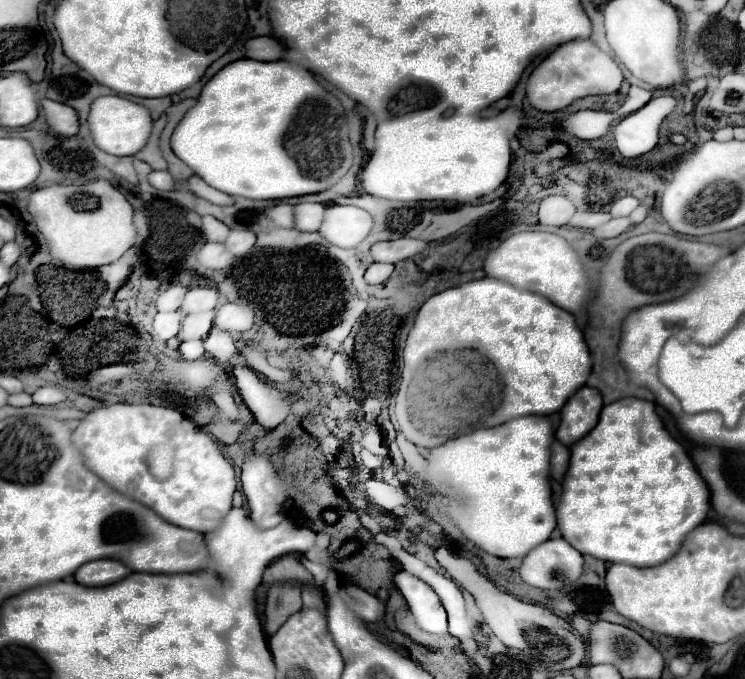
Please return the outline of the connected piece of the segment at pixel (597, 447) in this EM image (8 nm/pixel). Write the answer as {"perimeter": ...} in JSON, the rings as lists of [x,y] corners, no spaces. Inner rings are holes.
{"perimeter":[[[621,398],[601,410],[597,426],[579,442],[569,446],[569,470],[561,482],[563,494],[555,506],[561,536],[581,554],[605,562],[625,562],[631,566],[651,566],[669,560],[691,528],[705,522],[709,510],[709,490],[701,480],[685,448],[663,428],[655,414],[655,404],[639,398]]]}

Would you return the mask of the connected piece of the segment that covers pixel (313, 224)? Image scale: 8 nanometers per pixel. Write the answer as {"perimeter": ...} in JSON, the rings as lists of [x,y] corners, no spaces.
{"perimeter":[[[297,204],[297,206],[293,206],[295,230],[317,232],[317,228],[321,224],[323,210],[325,210],[325,204]]]}

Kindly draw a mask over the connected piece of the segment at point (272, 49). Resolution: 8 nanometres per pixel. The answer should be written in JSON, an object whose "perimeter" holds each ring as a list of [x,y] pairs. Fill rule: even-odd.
{"perimeter":[[[271,36],[249,38],[245,42],[245,58],[269,62],[269,60],[279,60],[279,56],[281,56],[281,44]]]}

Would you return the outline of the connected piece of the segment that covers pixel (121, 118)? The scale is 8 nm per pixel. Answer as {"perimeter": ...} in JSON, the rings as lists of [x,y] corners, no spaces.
{"perimeter":[[[115,94],[113,96],[99,96],[97,100],[93,100],[87,124],[89,124],[95,146],[107,154],[113,154],[113,156],[137,154],[147,144],[147,138],[153,128],[151,114],[145,106],[135,104],[135,102],[131,102],[123,96],[115,96]]]}

